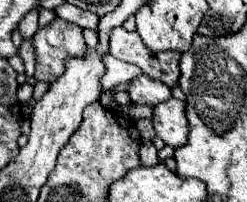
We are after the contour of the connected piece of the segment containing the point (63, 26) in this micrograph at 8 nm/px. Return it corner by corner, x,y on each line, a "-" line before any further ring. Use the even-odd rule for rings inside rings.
54,19
48,27
38,29
34,39
36,49
36,73
38,81
56,81
64,71
64,61
76,55
84,55
86,43
78,25

